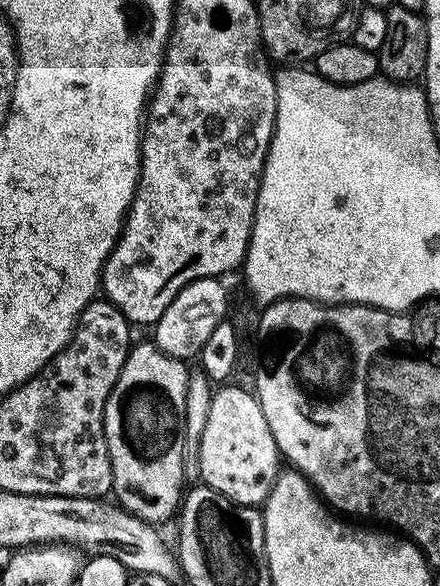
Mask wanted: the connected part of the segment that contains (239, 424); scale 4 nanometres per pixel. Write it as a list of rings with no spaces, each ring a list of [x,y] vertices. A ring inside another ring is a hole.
[[[227,384],[214,391],[212,407],[209,408],[208,423],[204,435],[201,436],[200,479],[202,485],[221,492],[238,506],[262,507],[267,497],[273,492],[276,480],[281,473],[281,455],[277,448],[277,440],[273,440],[273,432],[269,428],[269,420],[265,420],[265,412],[261,412],[259,399],[250,389],[242,390],[236,384]]]

